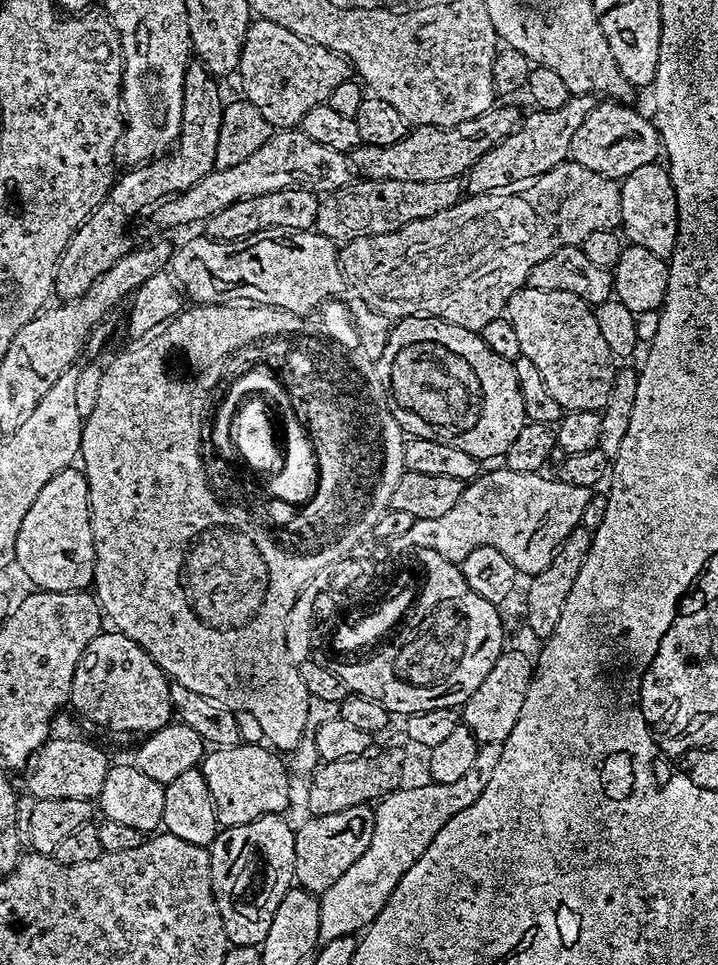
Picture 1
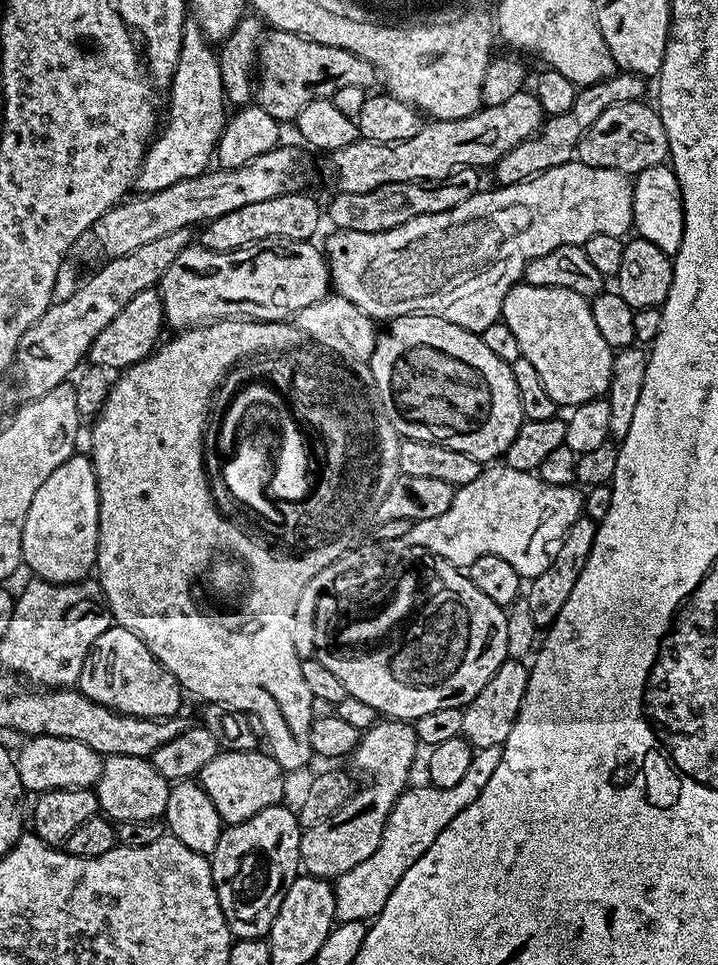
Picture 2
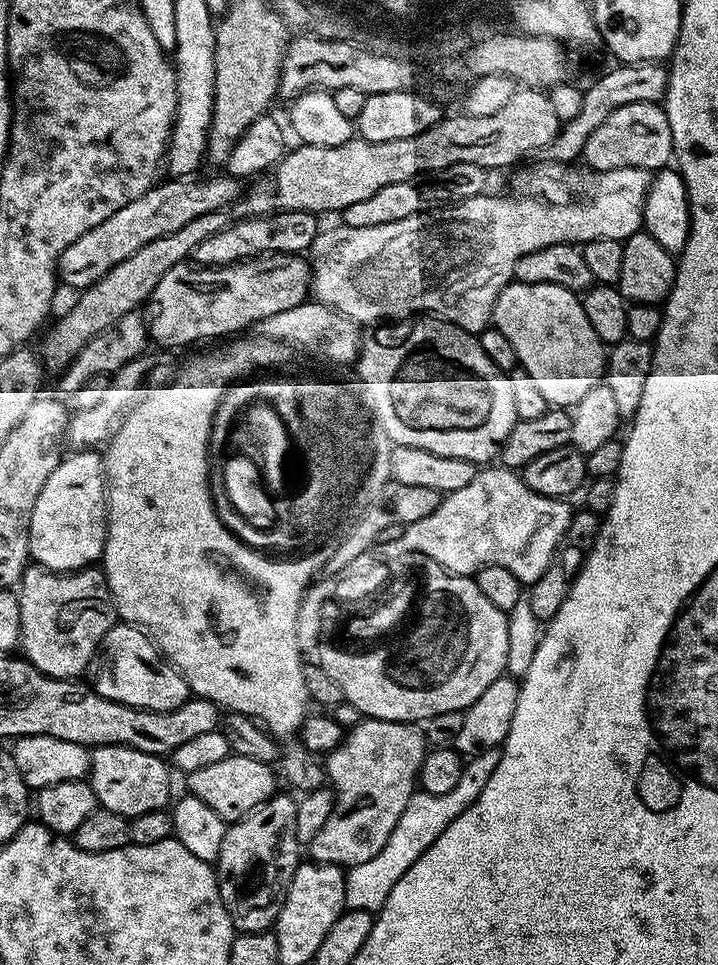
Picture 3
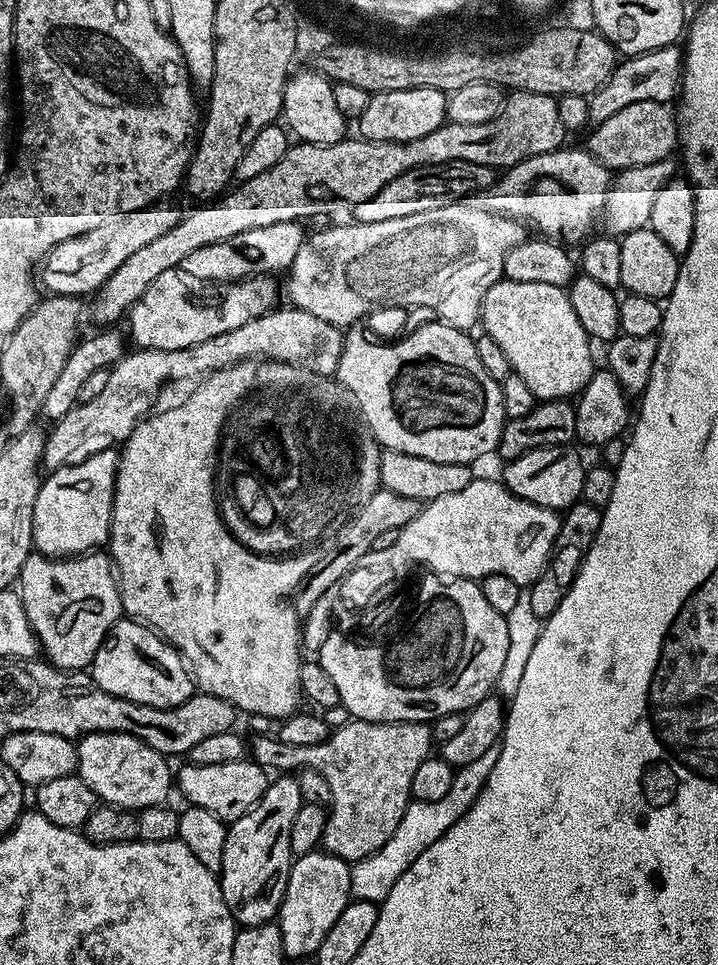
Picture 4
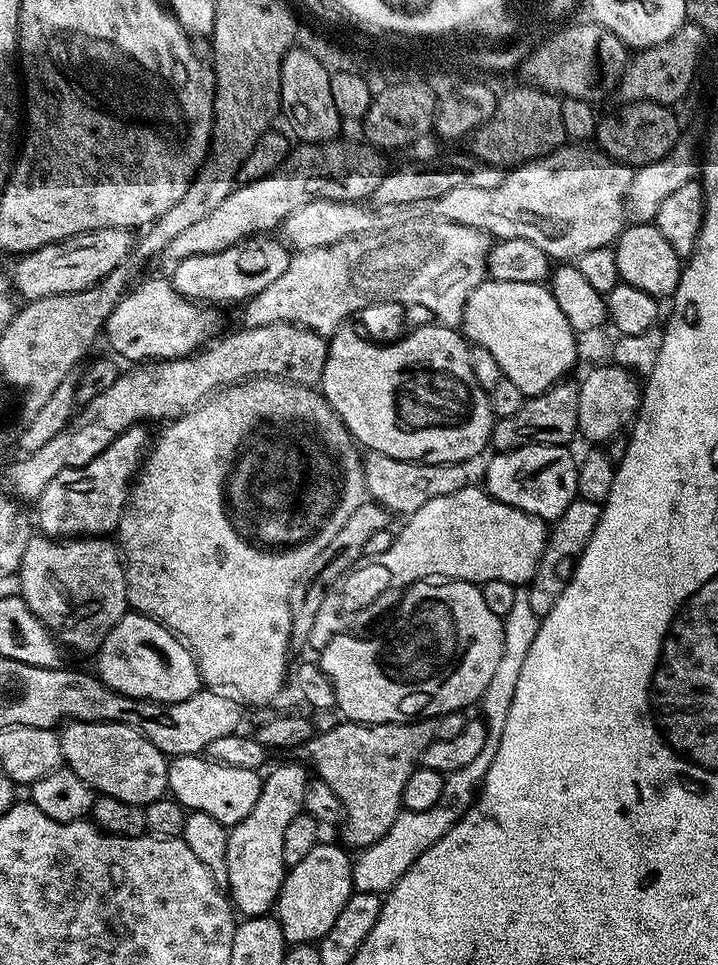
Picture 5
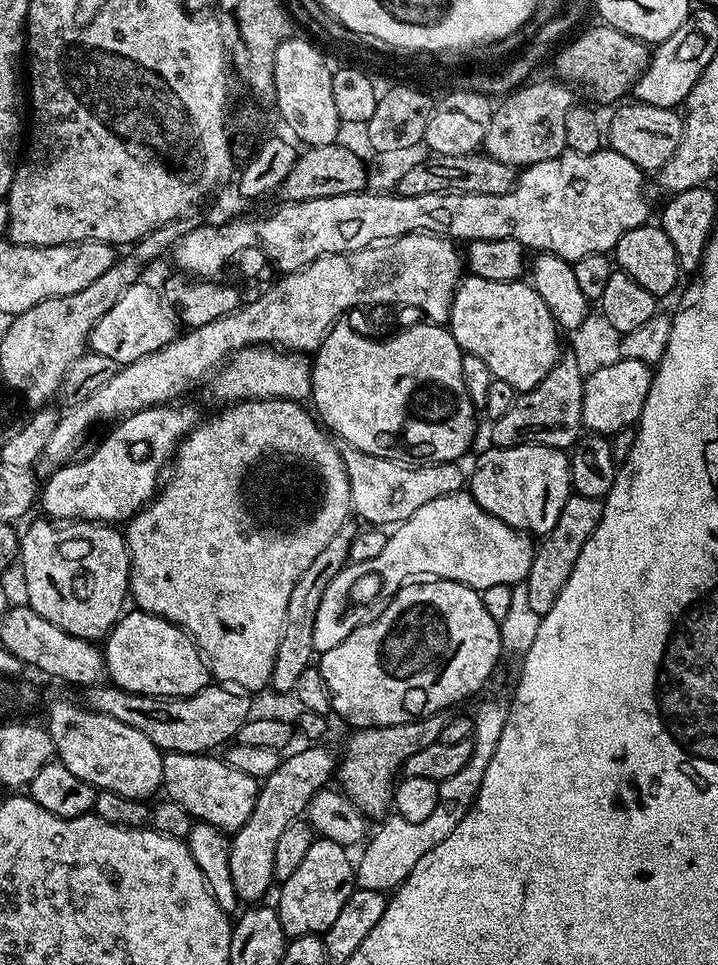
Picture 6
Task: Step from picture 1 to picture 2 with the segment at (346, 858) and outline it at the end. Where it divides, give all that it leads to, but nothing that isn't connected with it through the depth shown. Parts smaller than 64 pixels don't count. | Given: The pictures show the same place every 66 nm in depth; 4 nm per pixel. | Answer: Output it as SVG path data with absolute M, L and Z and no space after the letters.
M381 719L361 735L358 746L351 754L350 763L356 768L364 768L365 774L372 776L372 781L361 792L360 789L353 791L351 798L333 816L327 816L322 822L318 822L318 826L310 826L301 831L300 867L307 875L334 882L342 874L346 874L346 870L354 870L354 866L366 862L366 858L370 858L370 854L378 850L390 810L396 799L409 787L408 771L416 760L416 748L418 749L418 741L415 727L403 720Z

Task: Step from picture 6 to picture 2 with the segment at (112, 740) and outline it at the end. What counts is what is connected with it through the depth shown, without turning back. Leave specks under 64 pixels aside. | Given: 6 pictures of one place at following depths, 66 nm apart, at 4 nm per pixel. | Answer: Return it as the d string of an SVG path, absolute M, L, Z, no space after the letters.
M106 756L102 774L95 786L100 812L113 822L160 820L166 810L170 782L154 770L151 759L129 756Z

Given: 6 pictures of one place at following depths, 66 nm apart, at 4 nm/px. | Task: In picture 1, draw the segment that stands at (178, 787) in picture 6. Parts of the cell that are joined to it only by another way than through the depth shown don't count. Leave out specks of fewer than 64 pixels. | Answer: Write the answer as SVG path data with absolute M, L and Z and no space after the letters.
M241 742L229 748L212 748L202 761L206 786L210 786L210 798L221 825L233 828L285 811L283 808L292 796L292 784L288 781L289 765L285 761L284 765L280 761L283 759L271 747L260 744Z

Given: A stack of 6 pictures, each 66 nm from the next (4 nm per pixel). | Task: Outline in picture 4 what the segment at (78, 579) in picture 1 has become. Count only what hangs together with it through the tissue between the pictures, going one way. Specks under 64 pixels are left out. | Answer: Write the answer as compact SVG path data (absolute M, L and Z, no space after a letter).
M107 448L86 458L86 462L78 462L78 466L58 468L43 477L34 502L32 543L35 551L43 556L67 558L103 549L109 543L117 463L117 449Z

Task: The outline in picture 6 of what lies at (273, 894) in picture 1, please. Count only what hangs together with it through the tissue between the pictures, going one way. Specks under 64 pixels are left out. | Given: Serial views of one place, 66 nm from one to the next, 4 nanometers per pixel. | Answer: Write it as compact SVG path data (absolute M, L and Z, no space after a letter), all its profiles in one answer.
M304 746L293 756L285 755L280 765L260 784L260 793L254 802L250 818L238 829L230 840L230 878L234 878L234 890L244 902L260 902L274 884L274 850L278 837L290 822L301 819L308 811L310 798L319 788L329 787L338 768L338 756L328 746Z

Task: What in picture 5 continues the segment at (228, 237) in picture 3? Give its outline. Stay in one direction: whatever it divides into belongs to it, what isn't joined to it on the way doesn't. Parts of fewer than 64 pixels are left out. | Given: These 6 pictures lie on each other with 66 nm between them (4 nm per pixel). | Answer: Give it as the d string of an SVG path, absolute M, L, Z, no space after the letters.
M268 234L249 236L247 240L239 240L226 250L175 261L171 265L173 268L170 273L174 290L187 300L203 302L208 306L236 303L239 305L251 300L253 296L262 294L262 290L266 290L270 282L276 281L292 261L293 253L279 239L276 241L271 240L272 238Z

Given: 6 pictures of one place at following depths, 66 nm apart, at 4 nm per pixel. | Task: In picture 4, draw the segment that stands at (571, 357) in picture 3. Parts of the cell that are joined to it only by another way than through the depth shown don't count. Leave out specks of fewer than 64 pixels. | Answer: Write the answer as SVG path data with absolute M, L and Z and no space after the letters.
M501 279L490 290L486 290L486 298L480 307L479 323L484 324L483 331L494 342L498 342L506 358L510 360L513 373L530 386L537 401L563 400L575 397L588 385L592 377L593 341L582 330L582 322L578 322L578 314L574 314L574 306L570 306L570 298L564 288L550 286L546 282L514 282Z

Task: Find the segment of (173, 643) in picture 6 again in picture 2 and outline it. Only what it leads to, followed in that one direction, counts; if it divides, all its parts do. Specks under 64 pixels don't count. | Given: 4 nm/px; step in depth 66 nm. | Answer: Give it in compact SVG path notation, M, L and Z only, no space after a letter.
M119 626L108 628L106 634L99 636L98 642L92 644L82 666L78 690L86 694L86 698L110 710L138 718L161 720L181 711L182 689L174 674L170 674L170 670L166 670L154 654L150 654L138 634Z

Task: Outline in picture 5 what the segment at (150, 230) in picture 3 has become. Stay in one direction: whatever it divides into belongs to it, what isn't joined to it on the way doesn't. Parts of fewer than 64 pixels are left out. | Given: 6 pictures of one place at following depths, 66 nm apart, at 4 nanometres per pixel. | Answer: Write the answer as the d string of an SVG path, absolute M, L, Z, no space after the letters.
M99 228L65 240L55 240L53 244L13 259L16 261L12 264L12 284L24 295L25 301L86 290L106 278L106 274L110 274L110 270L114 270L114 266L118 266L126 254L130 254L133 243L133 233L127 228Z

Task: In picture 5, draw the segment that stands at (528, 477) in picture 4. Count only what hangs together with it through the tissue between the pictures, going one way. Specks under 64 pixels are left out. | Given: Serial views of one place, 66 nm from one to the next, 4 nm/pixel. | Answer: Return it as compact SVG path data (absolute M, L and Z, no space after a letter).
M531 444L518 450L492 454L486 466L485 491L512 508L554 522L577 499L579 461L565 445Z

